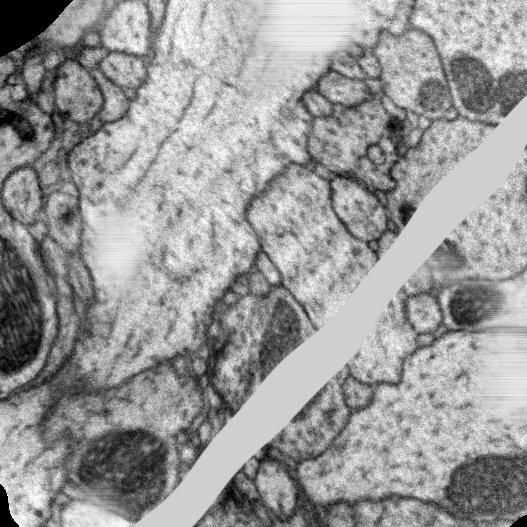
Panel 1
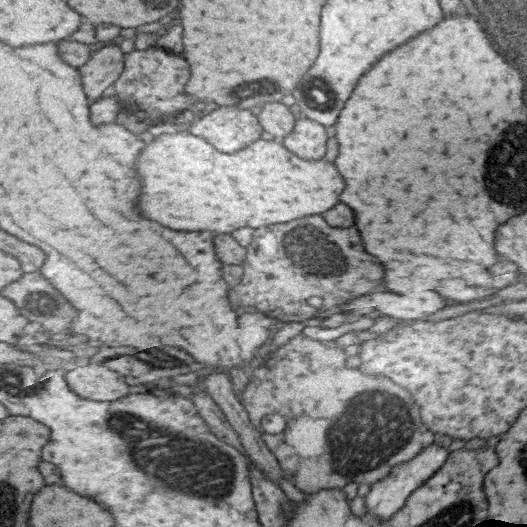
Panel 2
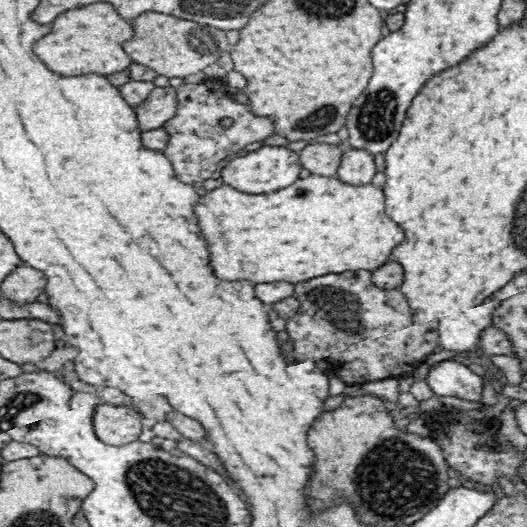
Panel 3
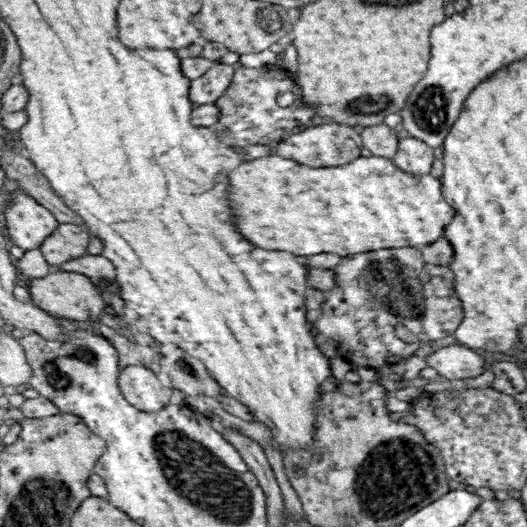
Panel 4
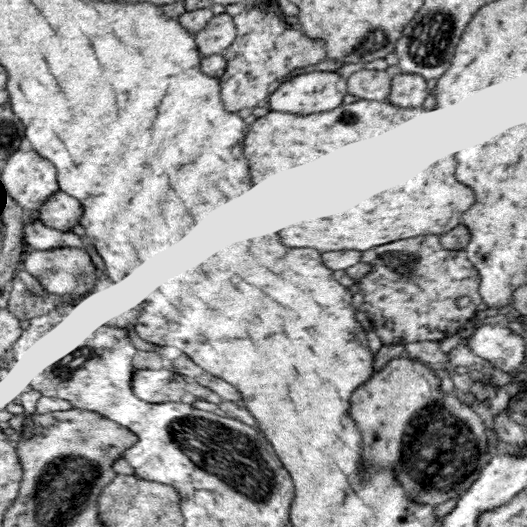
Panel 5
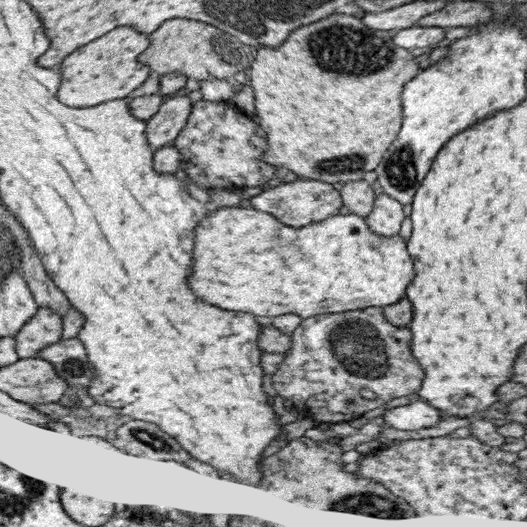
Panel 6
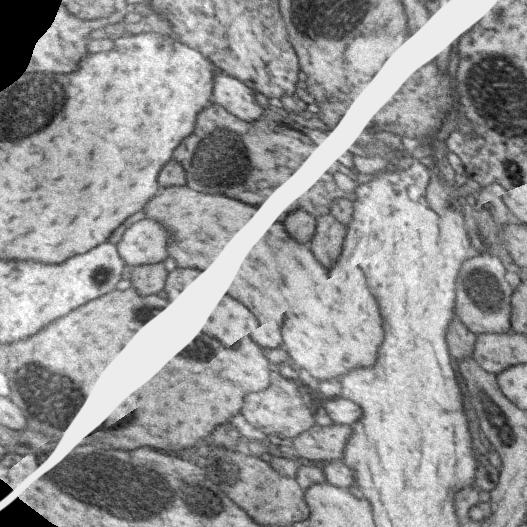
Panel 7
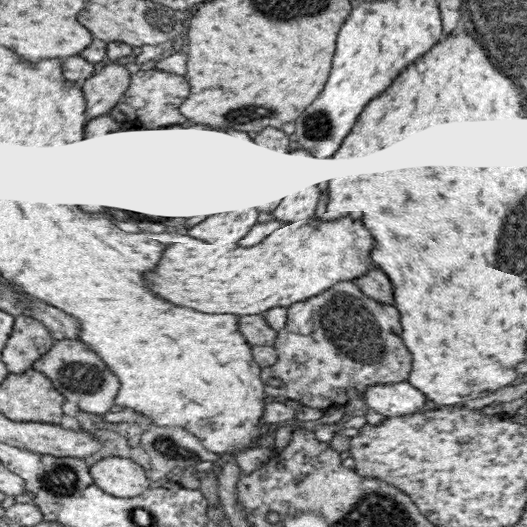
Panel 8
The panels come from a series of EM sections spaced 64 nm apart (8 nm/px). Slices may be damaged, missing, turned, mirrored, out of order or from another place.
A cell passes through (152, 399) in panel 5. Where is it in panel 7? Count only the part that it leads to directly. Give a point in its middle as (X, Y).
(524, 198)

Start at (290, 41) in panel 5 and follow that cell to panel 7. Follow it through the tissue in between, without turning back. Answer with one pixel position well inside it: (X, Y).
(284, 410)

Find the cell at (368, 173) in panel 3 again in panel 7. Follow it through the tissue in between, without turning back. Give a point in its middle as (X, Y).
(142, 242)

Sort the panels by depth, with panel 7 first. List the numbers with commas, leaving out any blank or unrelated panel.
7, 8, 2, 6, 4, 1, 3, 5

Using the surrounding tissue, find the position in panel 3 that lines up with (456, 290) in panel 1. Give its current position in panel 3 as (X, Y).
(353, 130)

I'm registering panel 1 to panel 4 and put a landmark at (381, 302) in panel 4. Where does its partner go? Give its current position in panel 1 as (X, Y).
(264, 342)

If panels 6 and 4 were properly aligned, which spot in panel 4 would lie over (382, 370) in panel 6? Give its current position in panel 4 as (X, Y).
(420, 308)

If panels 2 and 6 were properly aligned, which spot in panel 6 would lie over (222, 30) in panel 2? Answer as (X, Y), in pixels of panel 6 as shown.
(298, 108)

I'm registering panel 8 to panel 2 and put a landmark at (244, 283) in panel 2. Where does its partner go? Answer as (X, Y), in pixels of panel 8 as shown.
(279, 367)

